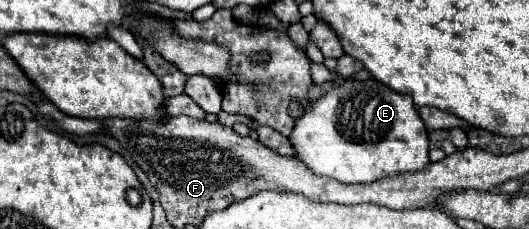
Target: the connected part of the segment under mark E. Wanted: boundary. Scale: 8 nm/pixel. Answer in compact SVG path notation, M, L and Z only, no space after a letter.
M348 78L334 86L296 120L290 146L312 172L346 184L372 182L390 174L416 172L428 164L428 130L424 128L412 96L400 96L386 84Z

